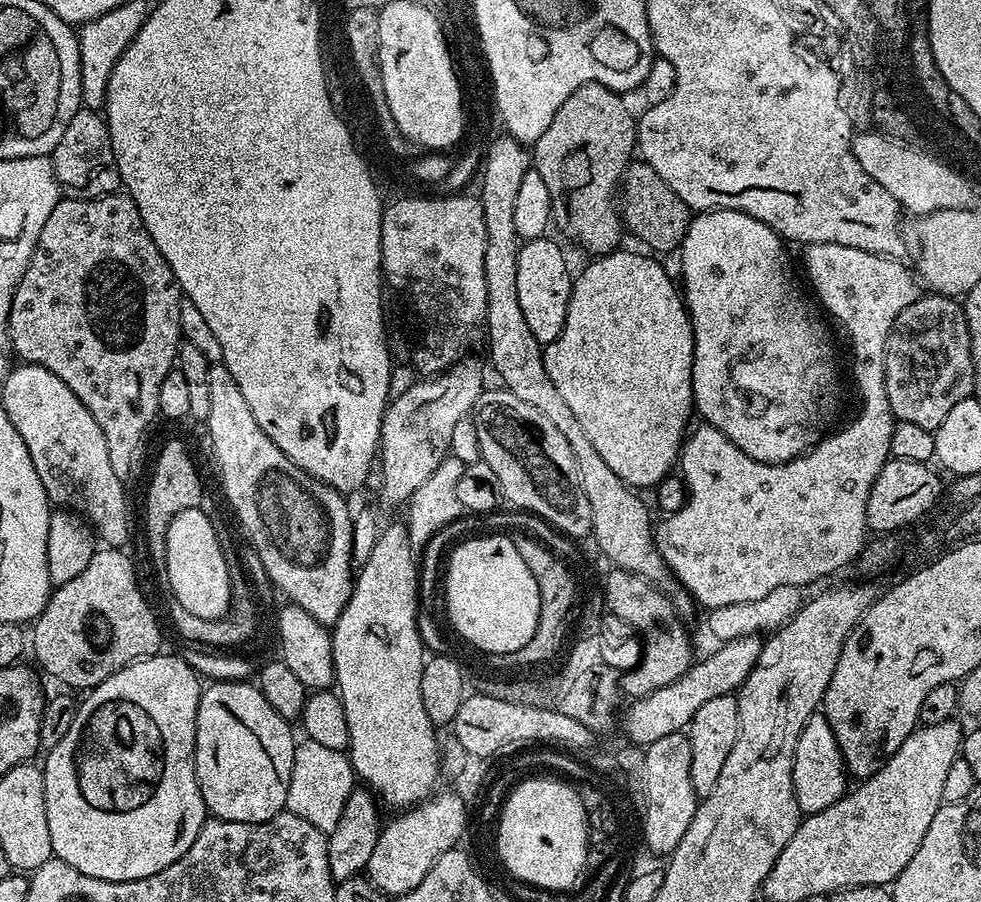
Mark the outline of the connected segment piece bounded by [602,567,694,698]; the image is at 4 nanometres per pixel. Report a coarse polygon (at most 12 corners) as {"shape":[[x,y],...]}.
{"shape":[[618,567],[607,611],[643,643],[620,678],[625,697],[670,686],[694,663],[671,599]]}

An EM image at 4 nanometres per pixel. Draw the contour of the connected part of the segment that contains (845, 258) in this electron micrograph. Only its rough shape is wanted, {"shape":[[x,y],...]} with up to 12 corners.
{"shape":[[804,256],[860,409],[784,464],[707,422],[656,548],[704,610],[832,576],[892,456],[886,338],[909,265]]}

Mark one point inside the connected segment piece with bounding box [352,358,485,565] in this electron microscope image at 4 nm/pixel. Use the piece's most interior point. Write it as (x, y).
(417, 426)

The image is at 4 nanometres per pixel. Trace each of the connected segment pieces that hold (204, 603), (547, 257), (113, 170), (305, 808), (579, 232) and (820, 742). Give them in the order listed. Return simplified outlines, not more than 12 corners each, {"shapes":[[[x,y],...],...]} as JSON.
{"shapes":[[[203,507],[166,530],[170,596],[195,617],[229,613],[224,549]],[[525,240],[518,306],[547,346],[562,334],[574,279],[563,250]],[[81,106],[50,154],[73,197],[121,187],[108,122]],[[301,739],[285,809],[330,833],[356,775],[345,751]],[[583,84],[530,164],[552,219],[593,257],[617,251],[634,156],[625,97]],[[810,717],[792,759],[794,798],[815,814],[846,795],[830,722]]]}

